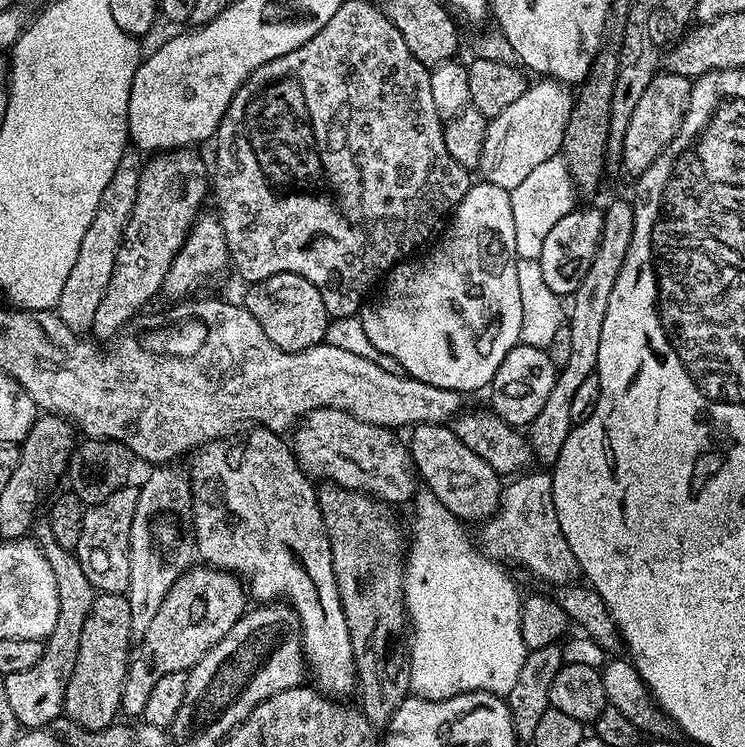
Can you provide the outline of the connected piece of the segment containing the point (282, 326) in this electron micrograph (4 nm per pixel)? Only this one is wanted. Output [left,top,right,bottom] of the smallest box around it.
[242,274,330,352]

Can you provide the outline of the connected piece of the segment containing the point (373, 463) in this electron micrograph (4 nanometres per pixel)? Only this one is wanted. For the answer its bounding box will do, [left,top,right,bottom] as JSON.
[290,408,418,506]

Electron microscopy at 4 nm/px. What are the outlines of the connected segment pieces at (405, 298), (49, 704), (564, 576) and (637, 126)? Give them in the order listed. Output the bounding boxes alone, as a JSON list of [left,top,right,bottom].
[[358,182,523,394],[3,522,98,730],[478,470,582,586],[622,70,691,178]]

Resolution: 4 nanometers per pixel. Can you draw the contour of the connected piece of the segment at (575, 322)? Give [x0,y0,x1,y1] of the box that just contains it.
[526,200,636,466]

